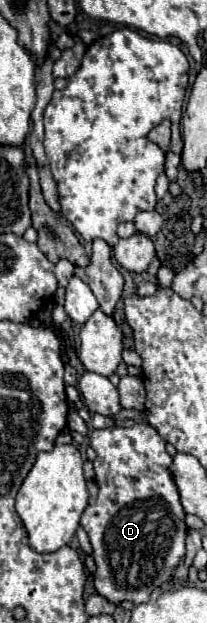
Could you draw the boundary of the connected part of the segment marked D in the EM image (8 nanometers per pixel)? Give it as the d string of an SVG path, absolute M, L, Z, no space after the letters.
M145 421L135 423L133 427L115 425L101 431L91 431L89 439L91 447L97 453L93 467L97 473L95 479L99 485L99 495L97 501L83 511L81 525L91 539L93 559L97 565L97 571L93 575L95 591L115 605L119 601L133 601L135 605L145 603L145 599L149 599L157 587L171 579L177 565L185 559L187 525L177 487L173 483L173 477L169 475L171 455L165 451L165 441L157 433L157 429Z

